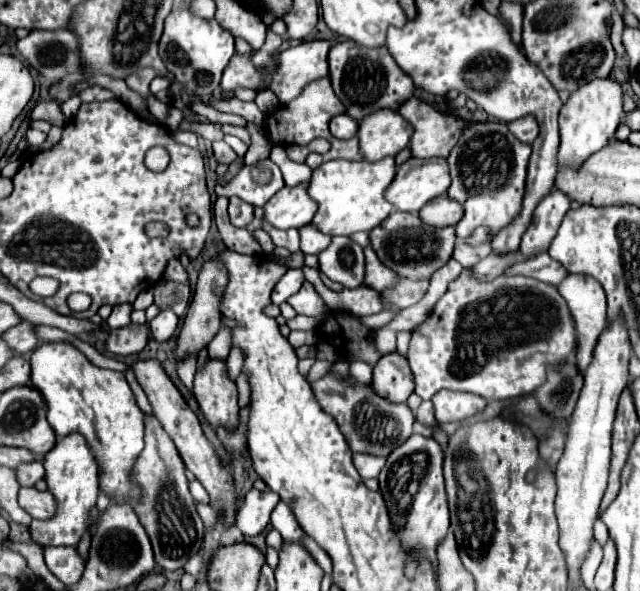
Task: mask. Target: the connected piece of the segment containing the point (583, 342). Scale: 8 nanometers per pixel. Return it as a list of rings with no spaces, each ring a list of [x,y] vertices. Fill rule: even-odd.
[[[568,274],[564,278],[564,282],[558,286],[558,292],[562,294],[562,298],[566,300],[570,314],[574,318],[574,326],[576,326],[576,358],[578,358],[578,366],[582,366],[582,370],[588,368],[588,364],[592,362],[592,354],[594,354],[594,346],[598,344],[598,336],[602,334],[604,326],[606,326],[606,296],[602,286],[598,286],[598,282],[594,282],[594,278],[586,278],[582,274]]]

